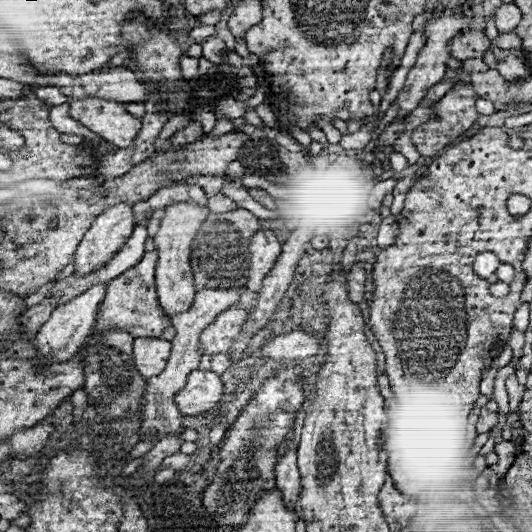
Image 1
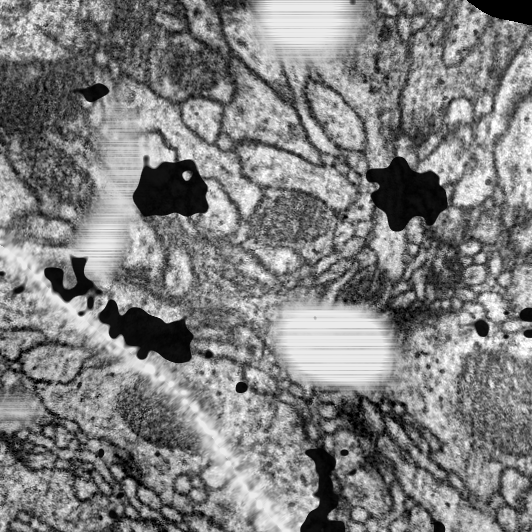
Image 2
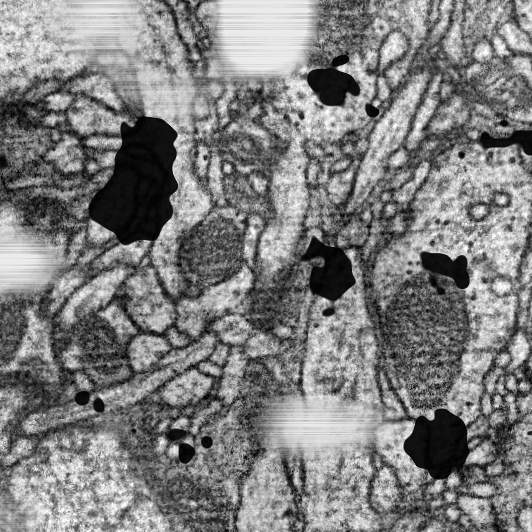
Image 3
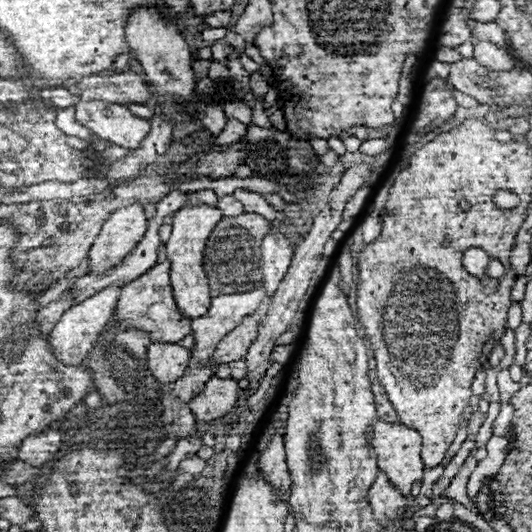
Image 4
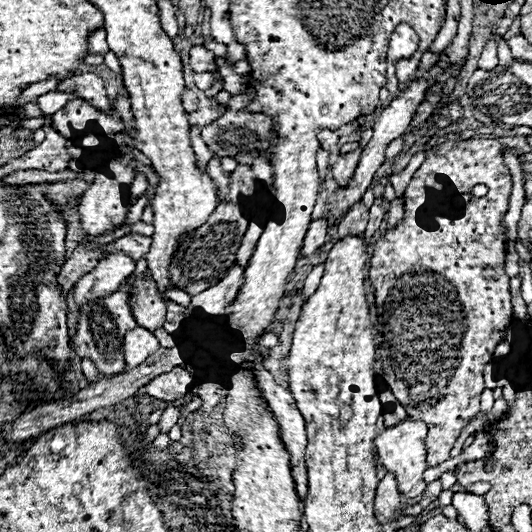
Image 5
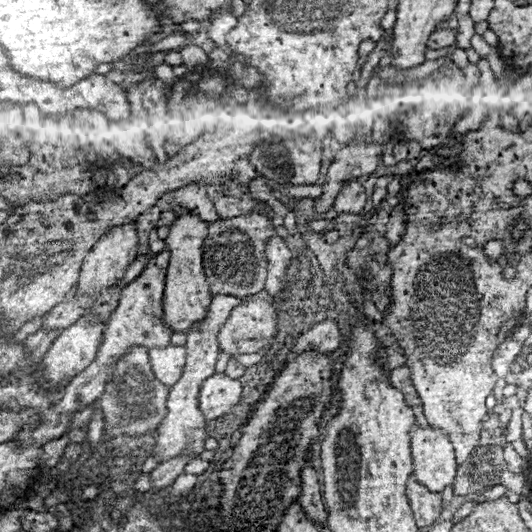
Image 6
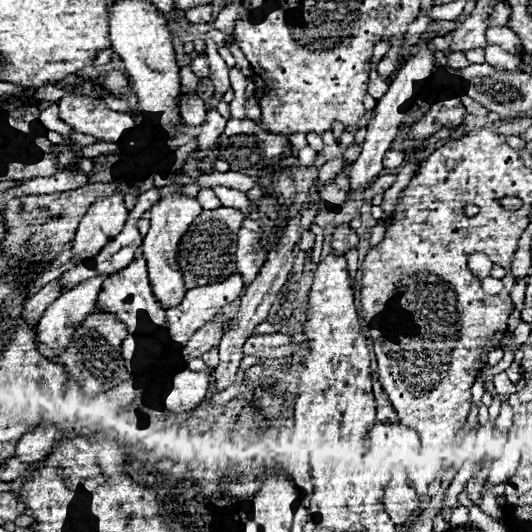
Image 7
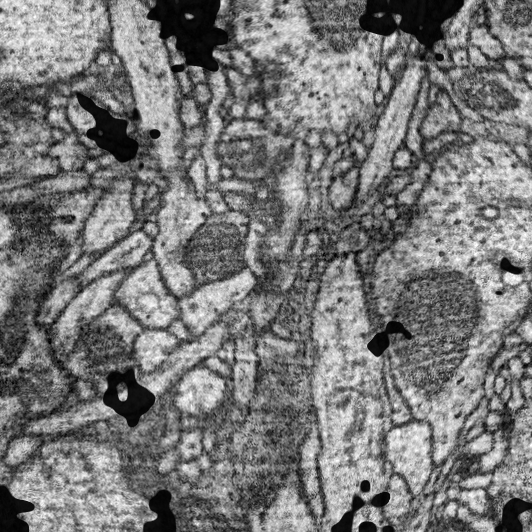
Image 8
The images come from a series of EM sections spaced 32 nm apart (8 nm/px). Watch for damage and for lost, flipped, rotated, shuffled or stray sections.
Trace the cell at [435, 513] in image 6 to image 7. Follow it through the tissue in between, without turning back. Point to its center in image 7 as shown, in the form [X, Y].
[401, 502]

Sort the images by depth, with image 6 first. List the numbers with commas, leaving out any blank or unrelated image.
6, 2, 1, 4, 7, 8, 3, 5

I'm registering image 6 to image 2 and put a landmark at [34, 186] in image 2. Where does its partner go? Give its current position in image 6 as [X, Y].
[279, 505]

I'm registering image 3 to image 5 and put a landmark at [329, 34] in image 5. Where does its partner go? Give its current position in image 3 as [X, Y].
[322, 56]

